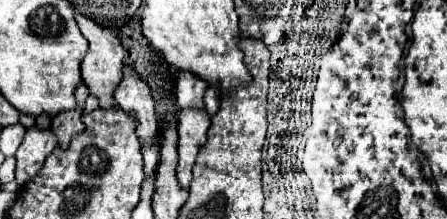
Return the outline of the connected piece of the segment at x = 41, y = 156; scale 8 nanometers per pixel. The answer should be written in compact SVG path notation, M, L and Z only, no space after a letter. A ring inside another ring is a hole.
M30 127L26 131L26 137L16 151L16 183L20 187L28 185L38 175L46 157L54 151L56 145L58 141L48 129L40 131L36 127Z

